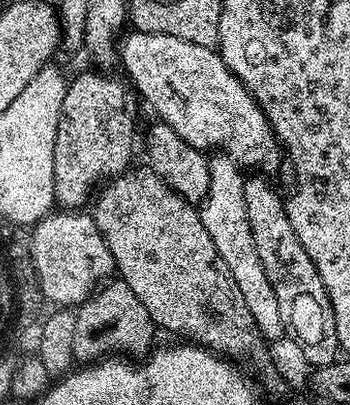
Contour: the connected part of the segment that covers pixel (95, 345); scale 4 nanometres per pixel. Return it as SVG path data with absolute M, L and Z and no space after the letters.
M112 278L101 284L75 309L75 313L74 357L77 361L96 362L105 354L127 354L132 358L143 358L153 351L152 339L158 335L156 323L150 318L150 310L138 302L134 290L130 290L124 280Z

